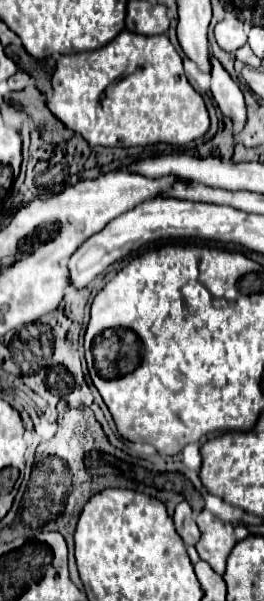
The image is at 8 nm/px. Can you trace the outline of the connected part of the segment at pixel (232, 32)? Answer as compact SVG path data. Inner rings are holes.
M227 16L225 20L221 20L215 26L215 40L227 52L239 50L247 42L247 34L245 34L243 22L237 20L235 16Z

